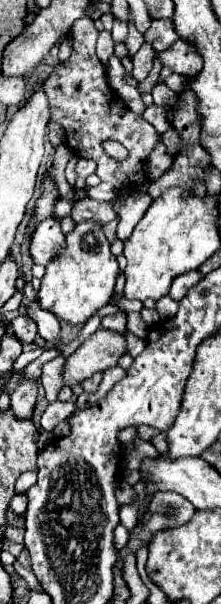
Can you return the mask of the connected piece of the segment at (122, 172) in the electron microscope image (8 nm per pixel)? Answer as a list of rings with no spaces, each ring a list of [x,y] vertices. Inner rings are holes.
[[[89,17],[77,19],[71,27],[71,35],[71,57],[65,63],[57,65],[43,83],[45,95],[49,97],[51,105],[51,119],[65,129],[65,141],[79,157],[93,159],[97,163],[97,175],[101,177],[101,181],[111,183],[115,189],[127,191],[145,179],[145,159],[159,139],[157,131],[141,115],[137,117],[131,109],[127,109],[121,97],[107,85],[105,67],[95,55],[99,31],[95,29],[93,21]],[[103,141],[119,141],[129,151],[129,159],[111,159],[103,149]]]

